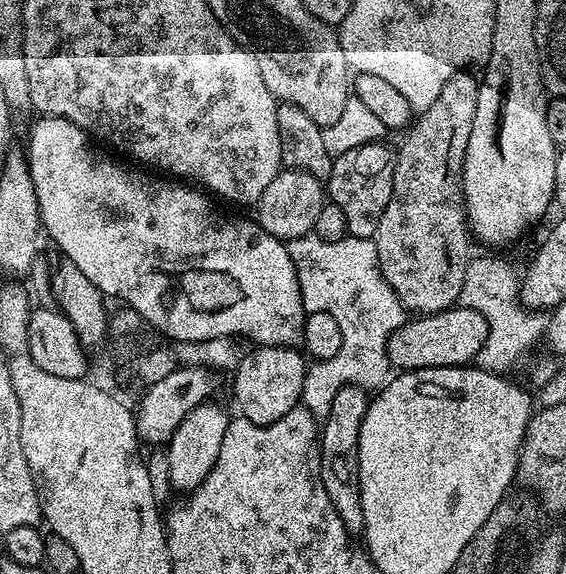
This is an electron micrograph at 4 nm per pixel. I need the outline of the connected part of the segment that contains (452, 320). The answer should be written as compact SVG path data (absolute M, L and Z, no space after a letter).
M453 307L440 313L425 313L415 319L405 320L404 326L394 331L388 340L388 359L400 371L447 365L468 367L479 358L487 333L486 319L478 311Z

